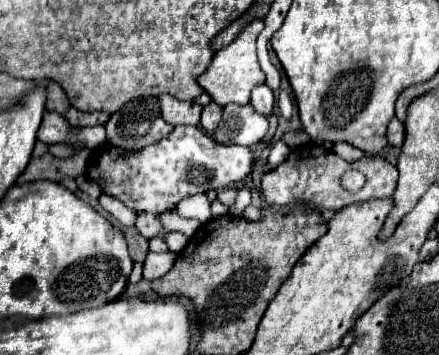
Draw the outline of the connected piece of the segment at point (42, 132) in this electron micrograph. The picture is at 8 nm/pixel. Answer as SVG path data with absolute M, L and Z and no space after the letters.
M46 111L36 139L46 145L64 143L64 141L70 141L70 131L72 131L72 125L60 113Z

